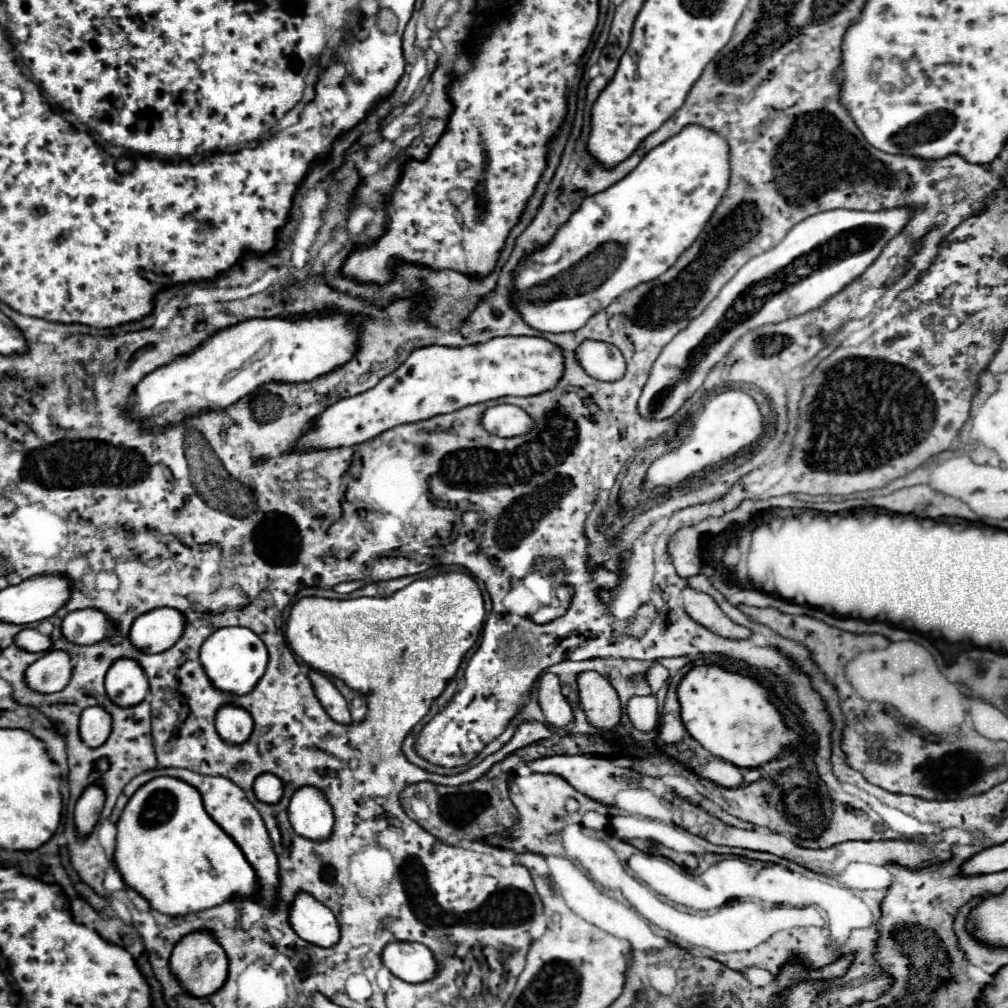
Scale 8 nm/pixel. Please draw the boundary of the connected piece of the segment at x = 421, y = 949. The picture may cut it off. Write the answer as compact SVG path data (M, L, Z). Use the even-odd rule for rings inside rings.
M392 942L382 952L382 962L404 982L428 982L438 974L438 962L428 946L418 942Z

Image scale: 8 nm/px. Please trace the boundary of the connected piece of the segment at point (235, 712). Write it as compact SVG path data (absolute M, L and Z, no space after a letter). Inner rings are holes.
M222 706L216 714L216 730L228 744L242 744L252 734L252 716L238 706Z

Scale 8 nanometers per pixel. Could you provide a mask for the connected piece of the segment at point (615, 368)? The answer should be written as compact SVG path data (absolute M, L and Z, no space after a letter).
M584 340L574 350L574 356L576 356L578 364L586 370L586 374L596 380L614 382L614 380L622 378L626 372L626 362L622 358L622 352L608 342Z

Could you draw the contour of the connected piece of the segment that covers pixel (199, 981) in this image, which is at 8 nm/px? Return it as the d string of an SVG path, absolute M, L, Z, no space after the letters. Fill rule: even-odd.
M192 932L174 946L170 956L170 972L180 982L184 992L194 998L206 998L224 986L228 978L228 958L210 932Z

